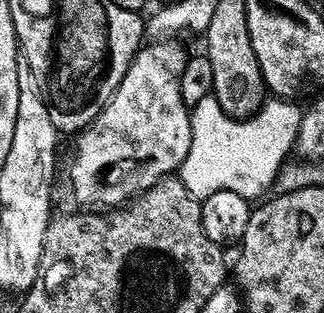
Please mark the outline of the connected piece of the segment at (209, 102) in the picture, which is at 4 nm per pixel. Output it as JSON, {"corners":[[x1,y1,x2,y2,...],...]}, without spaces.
{"corners":[[213,94,201,98,190,109,189,154,177,173,185,190,200,202,209,194,217,194,217,190,233,190,233,194,241,194,249,202,258,201,262,192,276,183,280,168,290,157,287,155,295,148,304,113,295,104,287,98,271,98,253,115,236,118,221,110]]}

